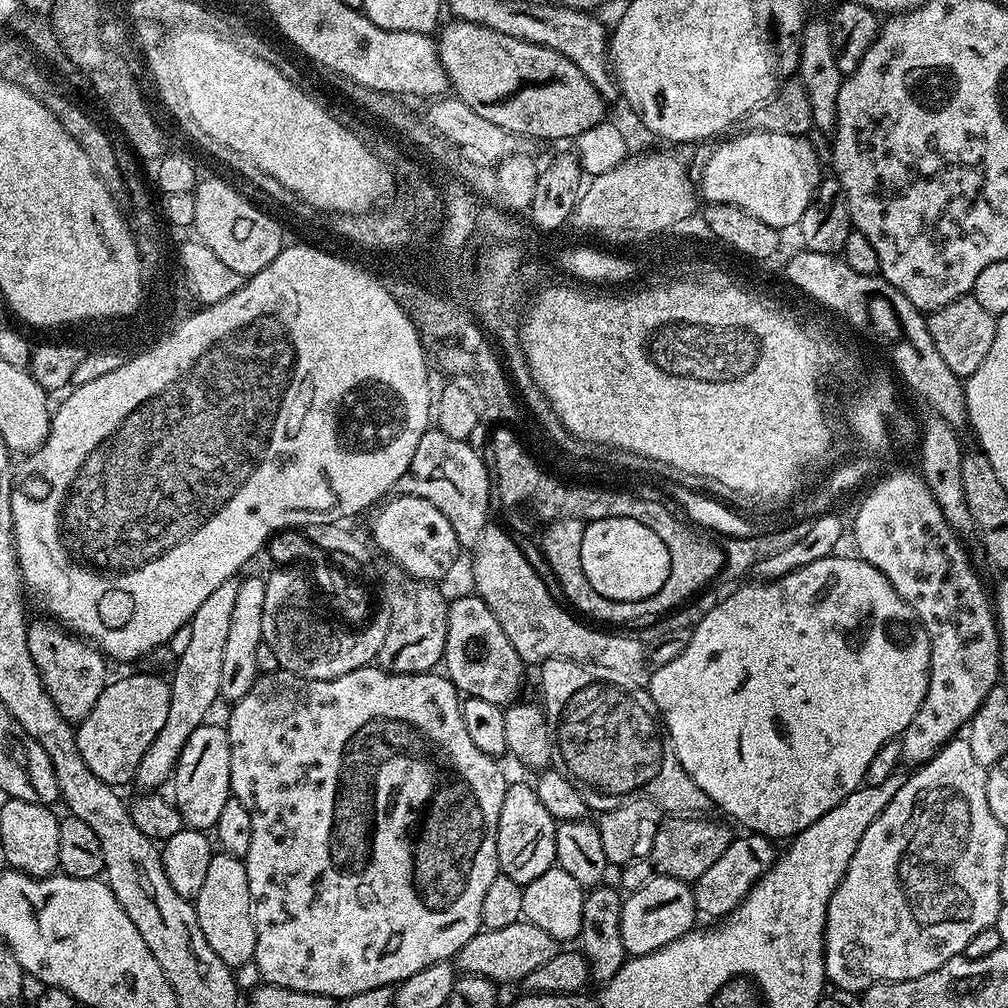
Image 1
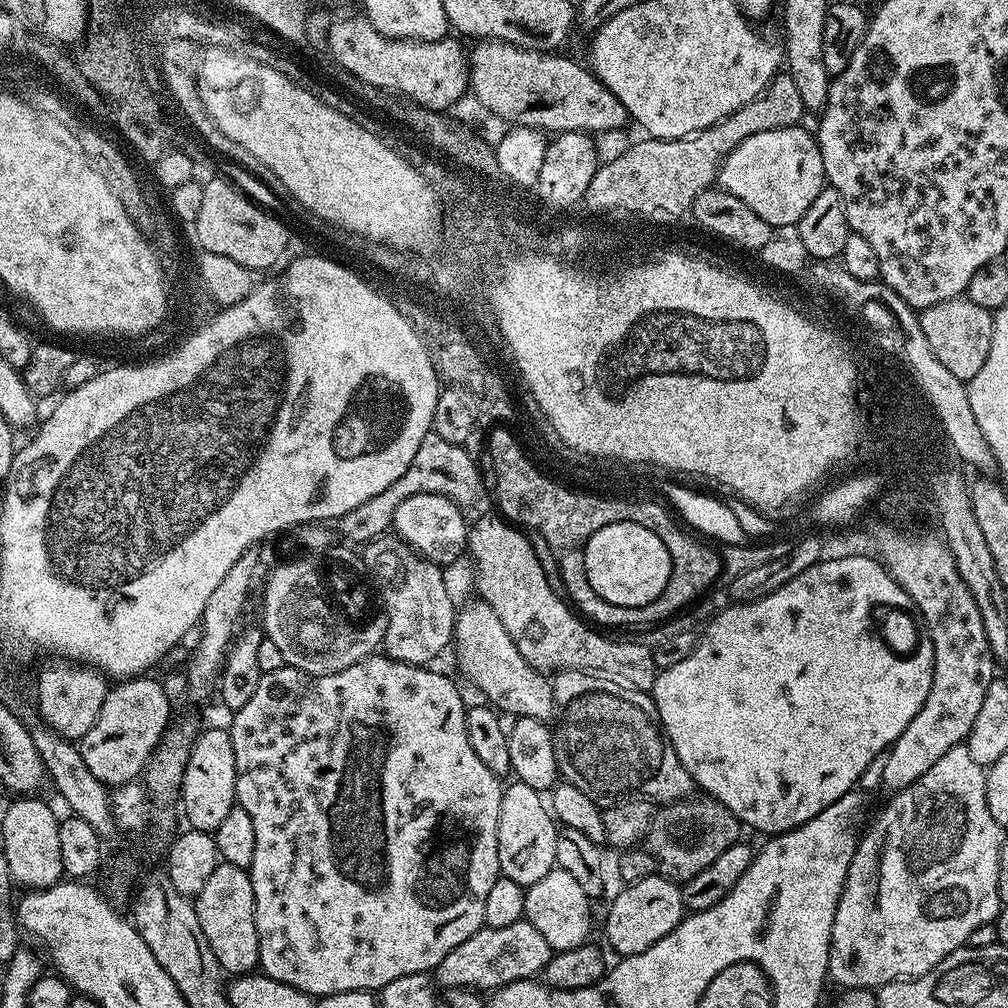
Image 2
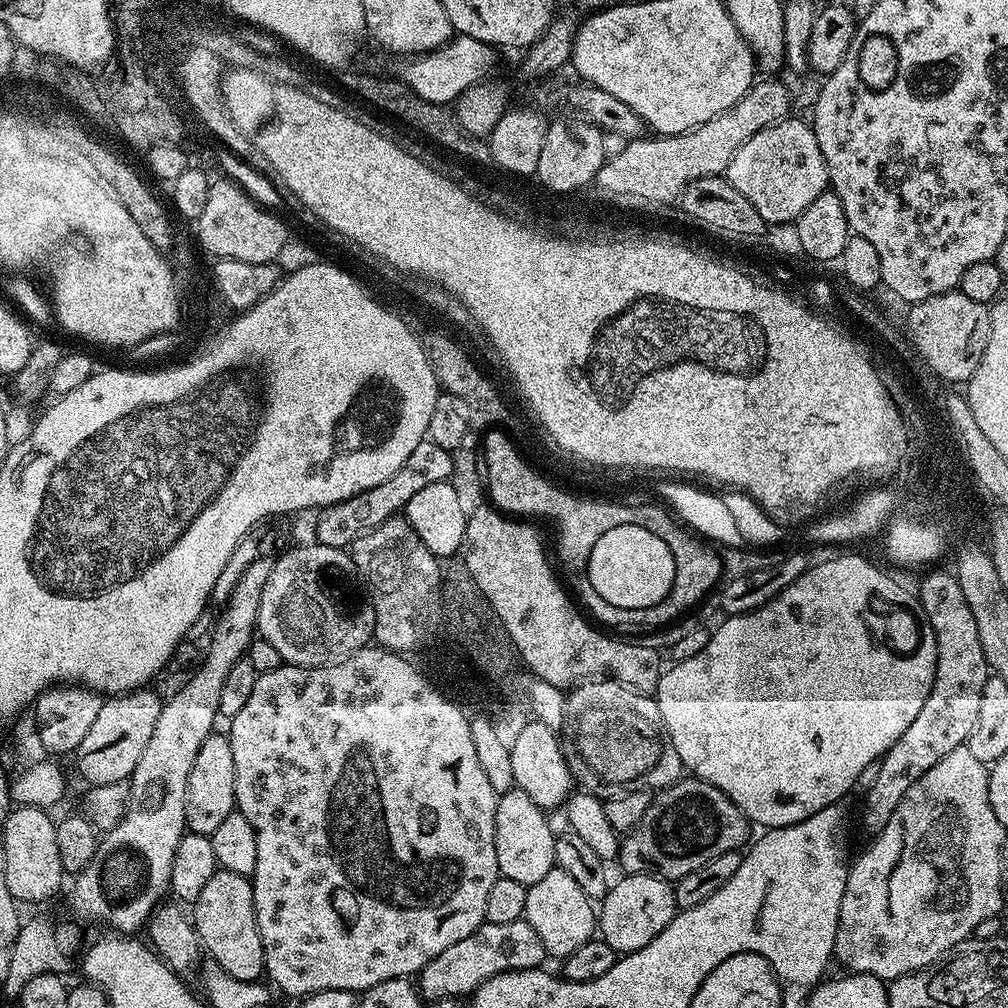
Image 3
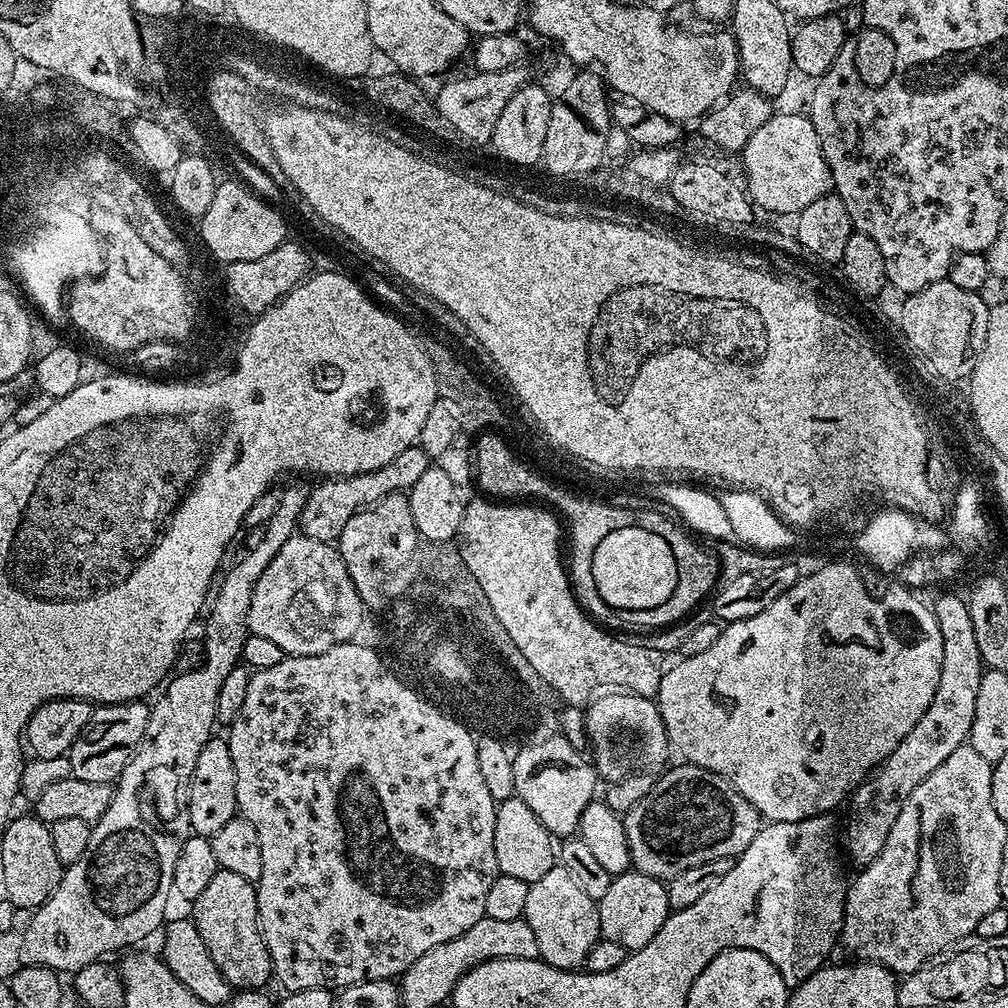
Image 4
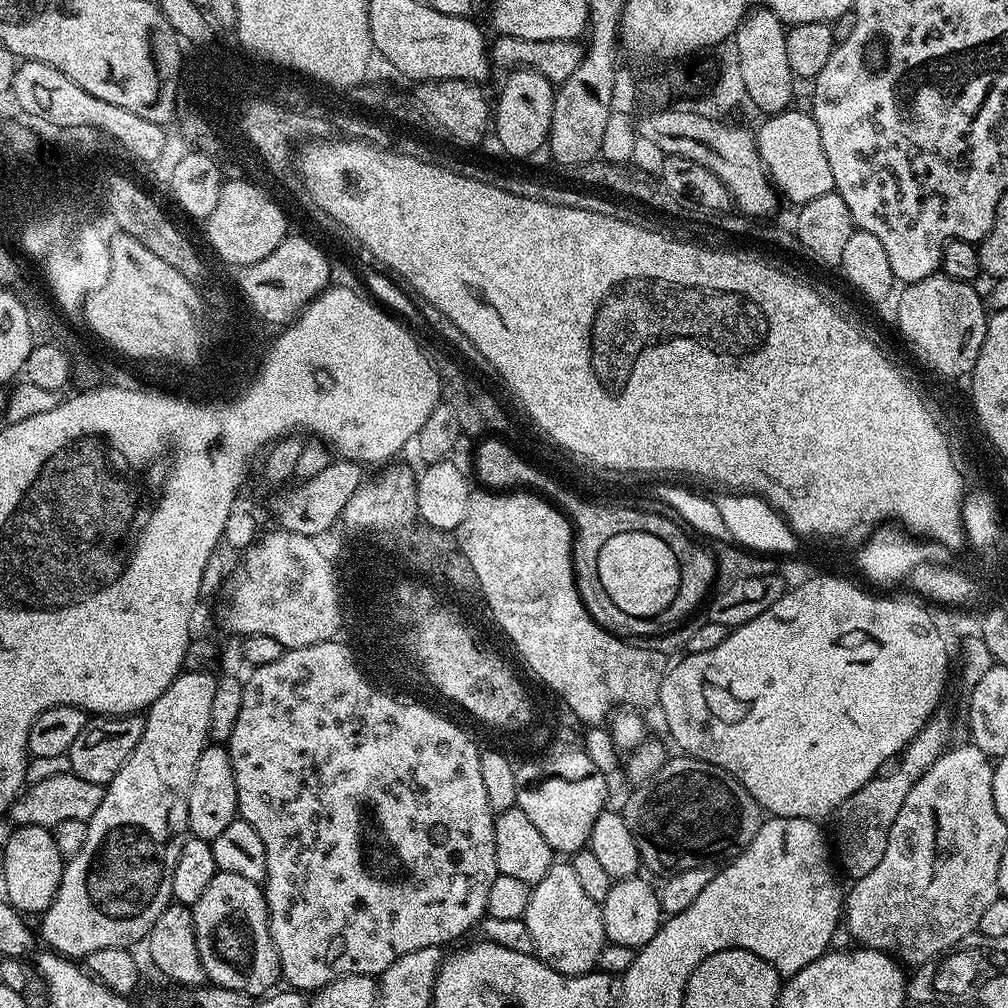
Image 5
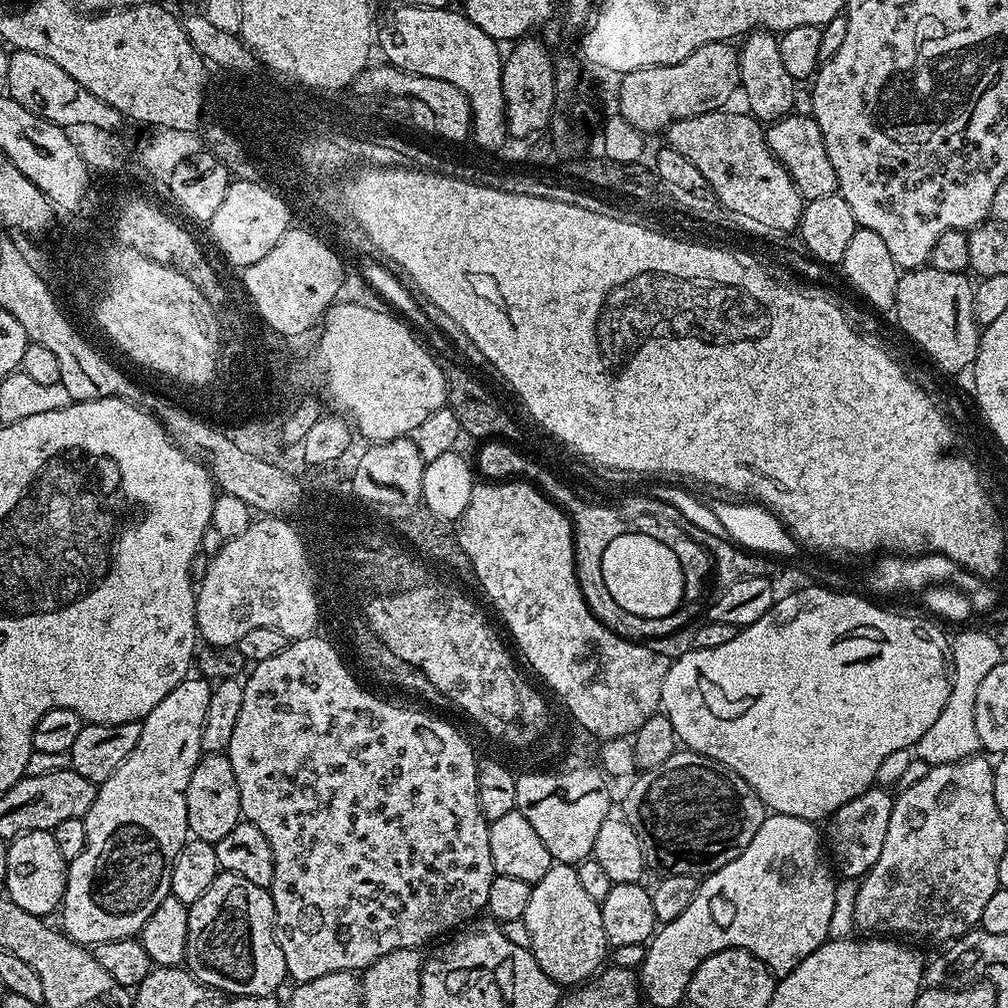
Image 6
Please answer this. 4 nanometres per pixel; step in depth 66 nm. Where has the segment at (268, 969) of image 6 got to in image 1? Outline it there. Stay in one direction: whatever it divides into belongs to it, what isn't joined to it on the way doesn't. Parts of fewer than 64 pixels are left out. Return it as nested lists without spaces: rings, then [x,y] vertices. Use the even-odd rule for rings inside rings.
[[[223,850],[217,851],[212,857],[204,885],[202,890],[198,890],[194,903],[198,914],[198,926],[202,926],[202,935],[206,942],[210,942],[210,950],[214,950],[214,954],[218,954],[218,958],[222,958],[222,962],[226,962],[226,966],[233,970],[242,967],[243,964],[253,963],[256,955],[256,931],[250,902],[250,886],[243,859],[231,856]]]

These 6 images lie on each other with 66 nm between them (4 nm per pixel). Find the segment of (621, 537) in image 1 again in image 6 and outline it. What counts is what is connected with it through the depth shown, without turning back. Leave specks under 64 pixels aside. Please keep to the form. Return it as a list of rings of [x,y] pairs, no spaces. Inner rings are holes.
[[[624,536],[624,540],[616,540],[616,544],[608,548],[608,556],[604,556],[604,580],[608,580],[612,596],[616,596],[624,608],[644,612],[644,616],[672,612],[672,608],[676,608],[676,600],[684,597],[680,568],[676,568],[672,552],[668,552],[668,548],[660,548],[656,540],[644,540],[644,536]]]

